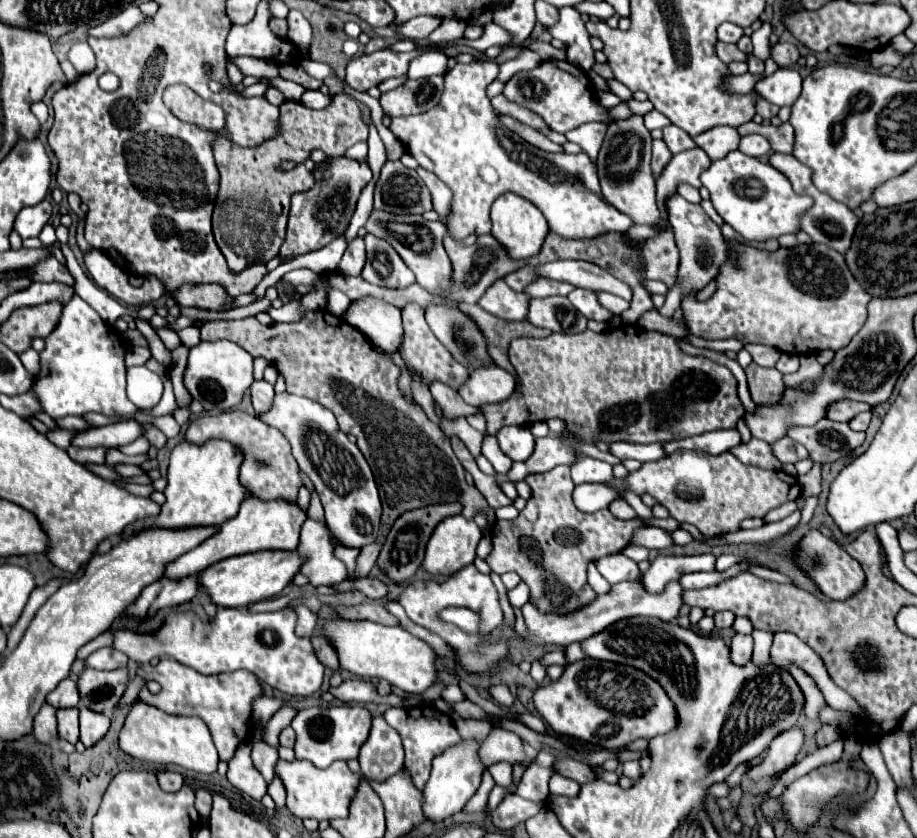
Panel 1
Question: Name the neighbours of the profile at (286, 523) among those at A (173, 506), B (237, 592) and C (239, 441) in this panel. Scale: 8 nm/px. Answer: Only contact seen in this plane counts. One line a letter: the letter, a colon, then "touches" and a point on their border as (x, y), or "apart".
A: touches (235, 515)
B: touches (244, 554)
C: touches (271, 500)

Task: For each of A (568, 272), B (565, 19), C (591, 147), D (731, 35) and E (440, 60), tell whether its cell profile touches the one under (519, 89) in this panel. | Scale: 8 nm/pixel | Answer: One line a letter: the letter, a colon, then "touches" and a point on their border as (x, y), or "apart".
A: apart
B: touches (576, 66)
C: touches (586, 122)
D: apart
E: apart

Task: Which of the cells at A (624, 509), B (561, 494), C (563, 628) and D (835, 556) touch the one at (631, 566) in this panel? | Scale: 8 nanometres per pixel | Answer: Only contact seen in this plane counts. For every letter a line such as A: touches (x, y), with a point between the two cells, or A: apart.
A: apart
B: touches (609, 554)
C: touches (626, 580)
D: apart

